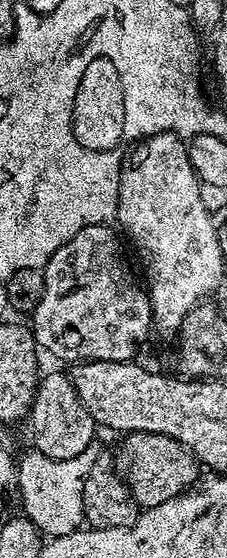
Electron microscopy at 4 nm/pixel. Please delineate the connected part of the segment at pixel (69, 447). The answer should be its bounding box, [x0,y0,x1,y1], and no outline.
[30,374,98,459]

